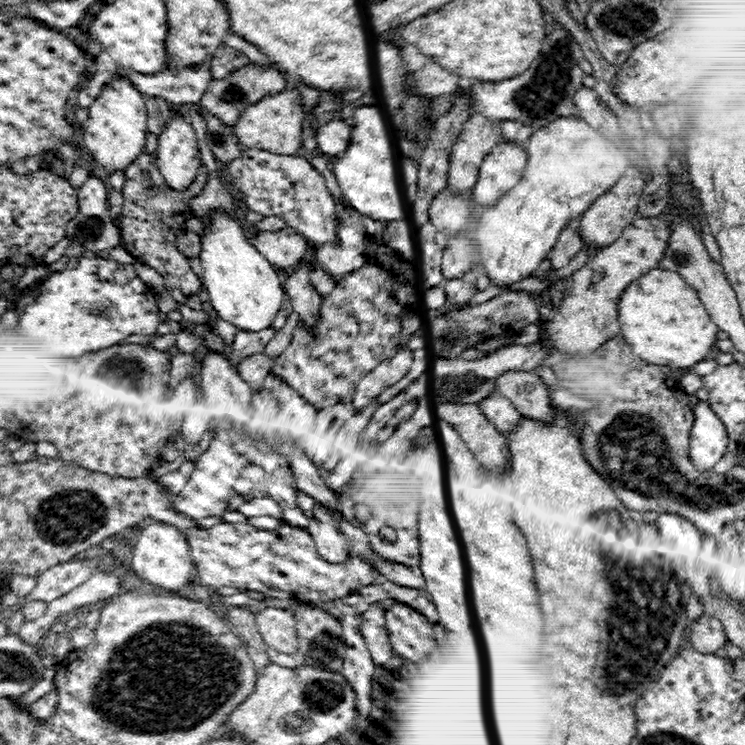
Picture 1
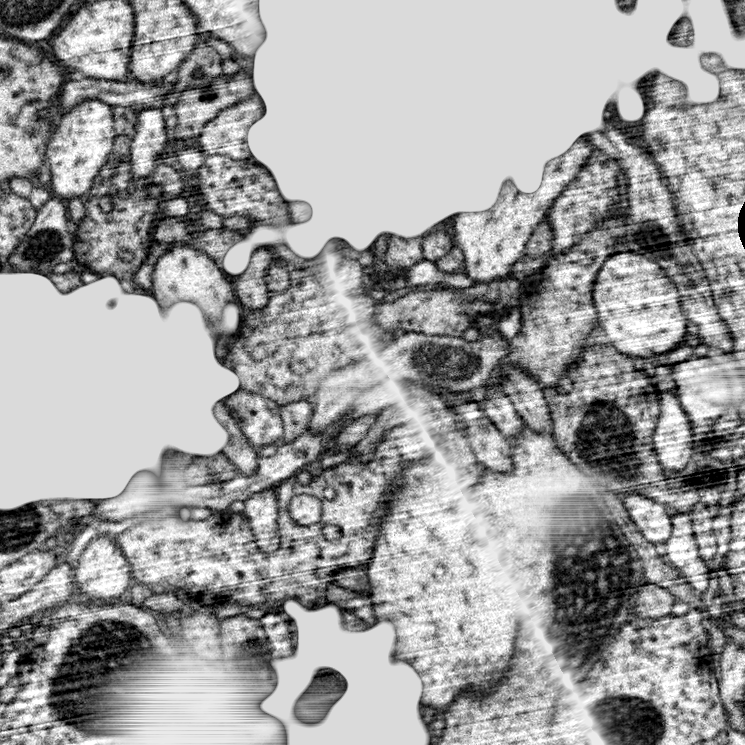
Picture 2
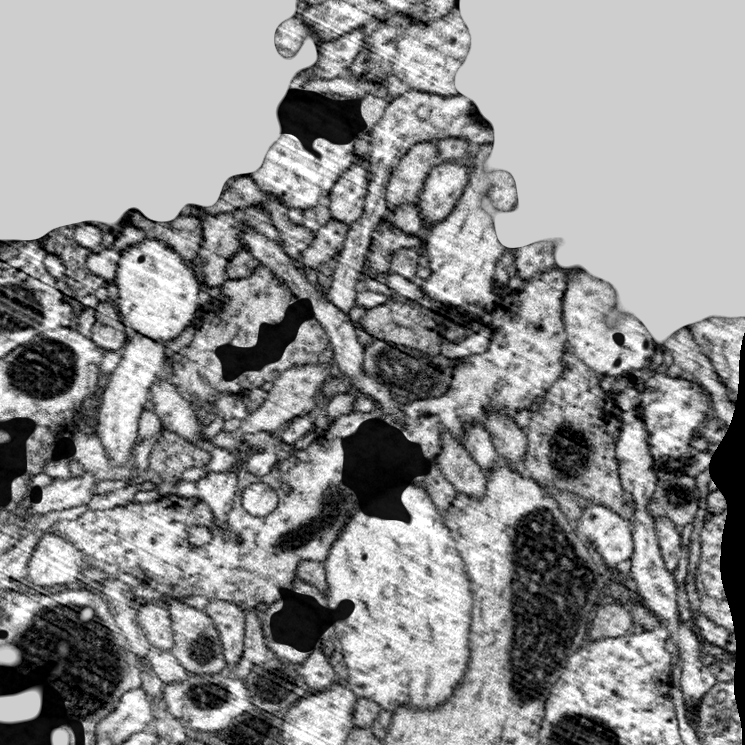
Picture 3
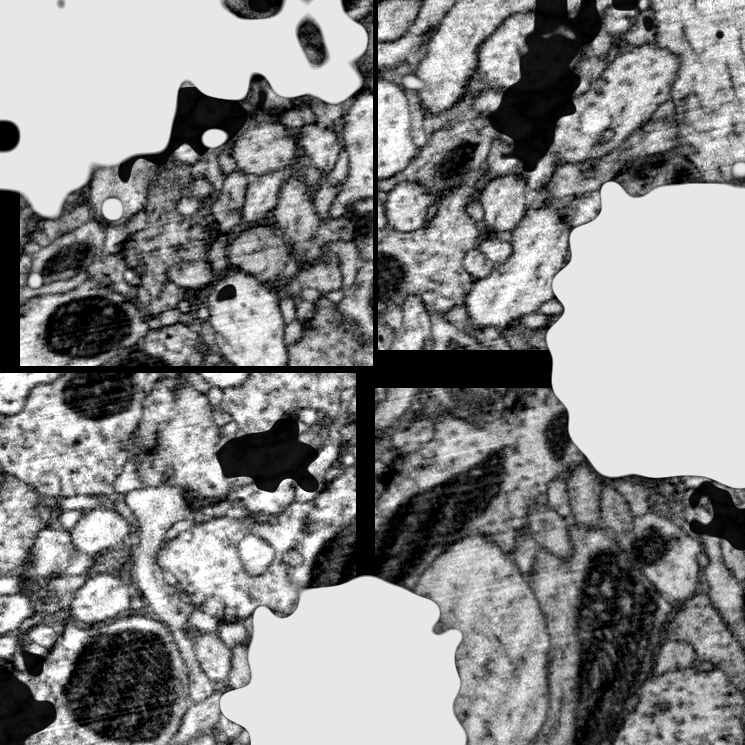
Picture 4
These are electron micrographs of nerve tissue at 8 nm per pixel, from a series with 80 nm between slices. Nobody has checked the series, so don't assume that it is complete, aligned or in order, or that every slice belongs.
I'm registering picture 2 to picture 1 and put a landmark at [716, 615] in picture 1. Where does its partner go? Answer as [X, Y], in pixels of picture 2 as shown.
[666, 582]

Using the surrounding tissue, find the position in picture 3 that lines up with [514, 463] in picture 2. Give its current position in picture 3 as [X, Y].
[479, 477]

